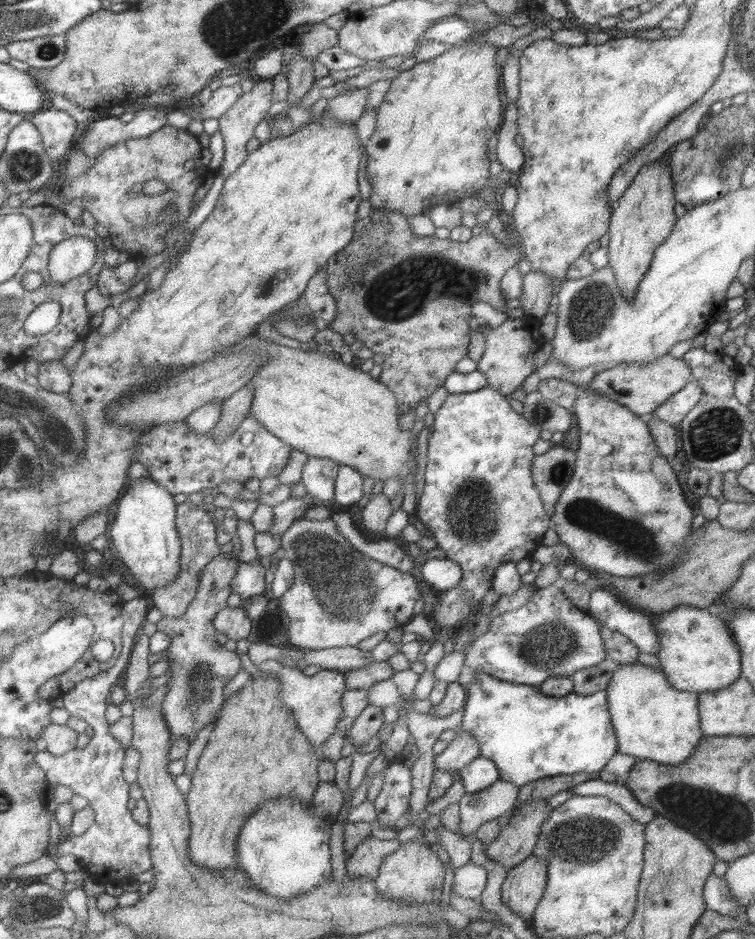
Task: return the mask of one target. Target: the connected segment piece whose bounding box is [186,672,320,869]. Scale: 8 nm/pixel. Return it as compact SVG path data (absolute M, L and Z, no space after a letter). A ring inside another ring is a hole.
M263 672L250 678L226 701L216 727L202 750L187 797L192 820L191 860L208 869L239 869L238 836L243 824L263 802L291 797L311 805L318 786L313 745L298 730L294 715L282 699L282 680ZM291 770L291 772L287 772ZM245 774L245 776L221 776Z

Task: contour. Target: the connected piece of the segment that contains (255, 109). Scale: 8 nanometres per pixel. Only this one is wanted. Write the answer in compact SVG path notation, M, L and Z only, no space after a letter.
M267 79L259 80L253 90L246 91L238 102L221 116L219 131L224 136L226 156L218 176L224 177L226 180L247 162L247 158L250 156L247 152L247 142L253 137L255 138L255 128L268 119L267 114L269 114L269 108L273 104L271 100L273 100L273 82Z

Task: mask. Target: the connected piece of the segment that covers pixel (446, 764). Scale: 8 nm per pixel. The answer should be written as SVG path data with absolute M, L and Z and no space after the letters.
M461 732L448 743L447 747L440 753L434 755L434 770L441 772L453 772L461 770L475 757L479 757L479 747L471 735Z

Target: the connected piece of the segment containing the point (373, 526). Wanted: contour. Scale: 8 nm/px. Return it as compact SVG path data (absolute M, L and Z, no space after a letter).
M383 493L374 494L361 510L361 528L368 537L381 539L388 516L392 513L389 499Z

